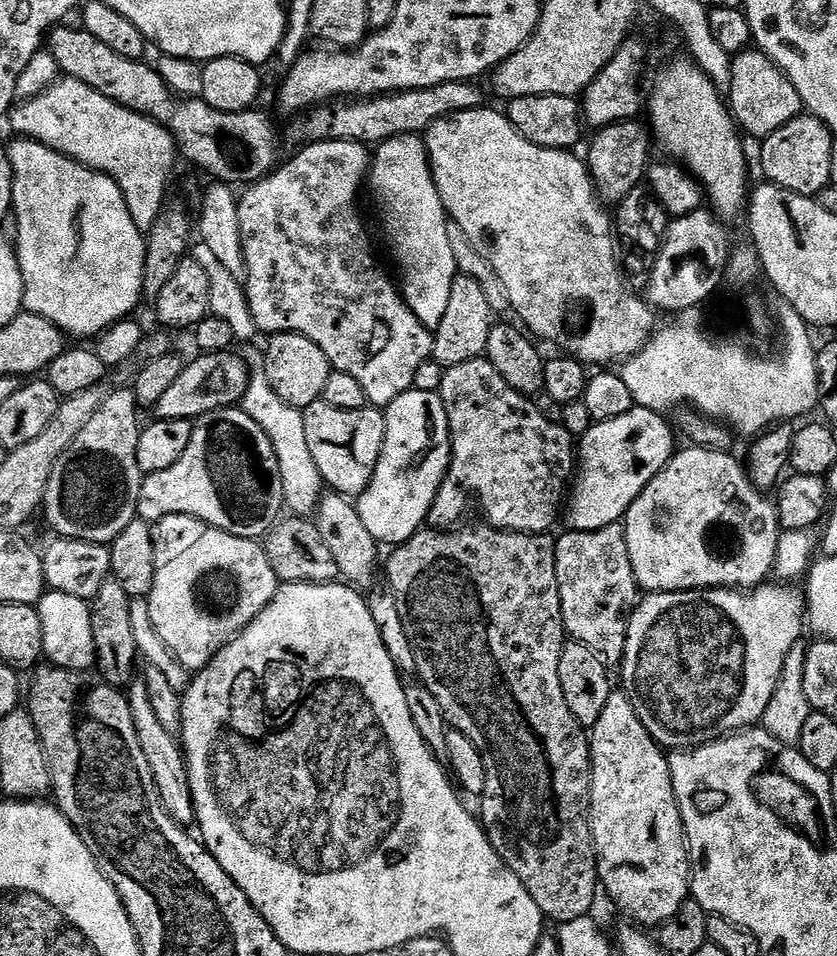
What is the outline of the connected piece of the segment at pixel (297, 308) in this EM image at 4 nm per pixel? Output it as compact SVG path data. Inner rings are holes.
M327 140L317 144L307 143L299 151L300 153L293 160L285 159L275 172L265 176L263 180L258 180L255 184L245 187L243 189L244 197L242 194L238 200L238 222L241 223L242 250L245 254L246 270L248 271L248 277L242 283L248 299L247 315L264 331L264 334L297 332L310 338L310 342L317 344L321 348L322 354L326 354L326 358L332 363L335 371L350 374L350 378L355 378L358 386L362 386L362 390L366 390L369 405L381 410L387 409L388 404L394 402L394 398L409 391L417 383L416 375L419 374L420 367L432 360L433 333L424 328L422 322L418 322L418 318L414 318L410 306L404 301L397 281L393 277L392 280L388 277L387 270L376 261L376 256L372 253L372 240L368 237L367 230L364 229L364 220L360 217L359 206L356 205L360 200L360 187L362 189L365 187L370 171L369 149L365 145L349 140Z

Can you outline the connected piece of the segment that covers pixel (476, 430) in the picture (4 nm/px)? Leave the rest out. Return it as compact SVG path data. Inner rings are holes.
M487 358L444 368L442 374L444 377L440 380L438 391L448 415L452 458L451 466L432 503L432 509L428 512L427 523L436 530L457 527L461 523L460 516L468 512L468 500L477 496L480 499L480 512L484 515L481 517L493 528L501 528L507 532L551 533L556 519L559 516L561 519L566 493L574 476L574 465L578 460L574 451L574 436L572 440L564 424L555 424L544 418L533 401L514 390Z

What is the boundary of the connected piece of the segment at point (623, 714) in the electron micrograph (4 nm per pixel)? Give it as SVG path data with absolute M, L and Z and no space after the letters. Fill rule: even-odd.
M613 691L610 702L606 702L606 710L602 710L602 718L590 730L590 743L592 746L592 833L594 834L594 846L596 847L596 869L600 875L600 888L608 891L608 896L629 916L629 921L652 930L661 924L665 924L683 906L690 896L690 881L692 878L692 861L688 854L688 841L684 839L684 820L680 816L680 807L674 794L672 775L668 769L668 756L665 749L661 748L642 726L630 698L623 691Z

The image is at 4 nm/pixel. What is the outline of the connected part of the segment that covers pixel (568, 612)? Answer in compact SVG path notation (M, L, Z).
M617 522L602 530L593 532L565 531L564 537L556 540L556 569L558 570L558 590L562 598L562 618L565 633L571 639L582 642L602 658L608 669L619 669L624 663L628 619L638 603L638 585L634 566L630 562L630 550L626 546L623 523Z

